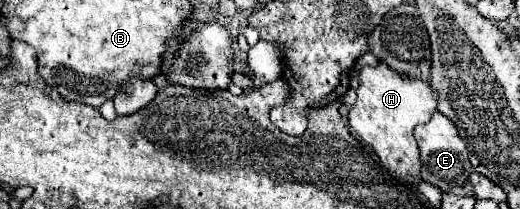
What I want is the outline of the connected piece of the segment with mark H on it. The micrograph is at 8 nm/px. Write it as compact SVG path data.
M379 61L377 67L363 67L359 71L357 101L349 111L349 125L361 139L365 139L373 147L373 151L389 171L417 187L417 183L421 181L421 163L413 129L419 123L427 123L435 109L437 91L433 91L431 83L417 77L409 79L407 75L399 75L391 67L385 67L383 61Z

